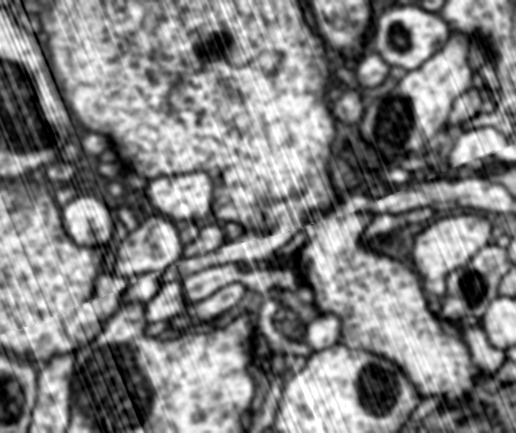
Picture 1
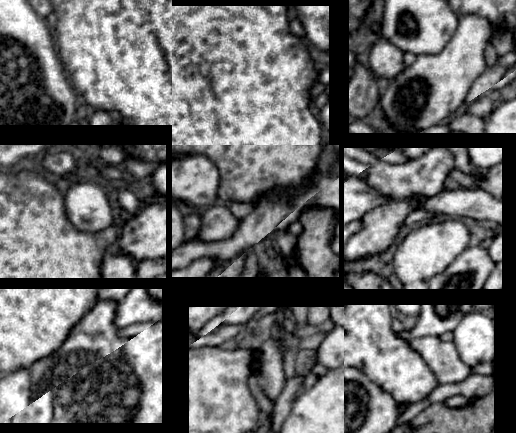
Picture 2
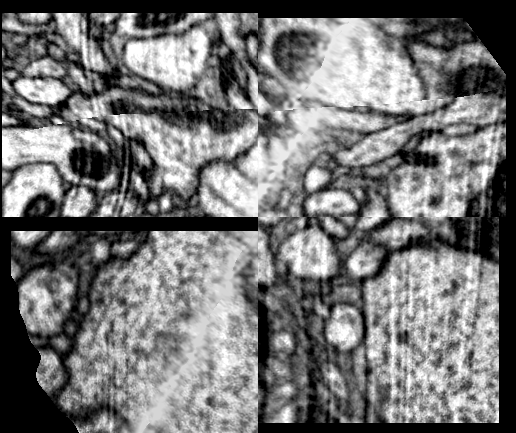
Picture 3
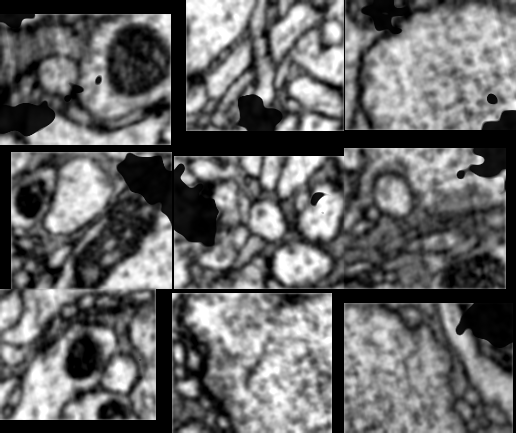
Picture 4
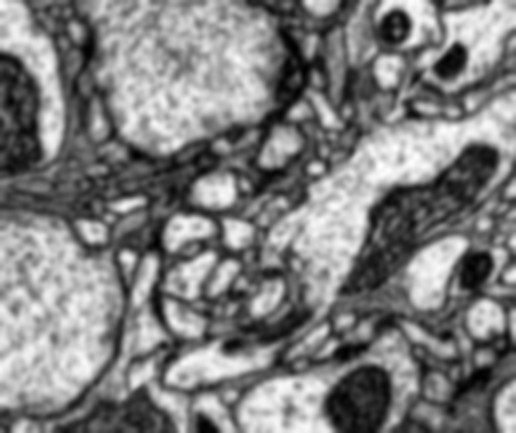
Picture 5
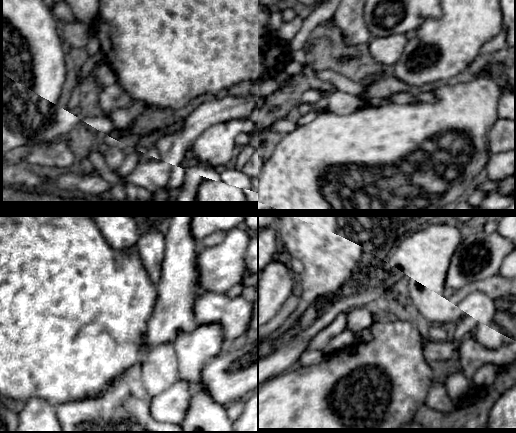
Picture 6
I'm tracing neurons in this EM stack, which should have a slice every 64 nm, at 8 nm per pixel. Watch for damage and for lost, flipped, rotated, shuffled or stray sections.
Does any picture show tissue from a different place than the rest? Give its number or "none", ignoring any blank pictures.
none

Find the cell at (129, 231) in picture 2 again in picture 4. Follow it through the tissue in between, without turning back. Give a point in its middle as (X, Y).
(326, 207)

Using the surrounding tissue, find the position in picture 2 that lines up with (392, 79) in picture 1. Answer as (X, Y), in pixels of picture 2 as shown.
(404, 67)

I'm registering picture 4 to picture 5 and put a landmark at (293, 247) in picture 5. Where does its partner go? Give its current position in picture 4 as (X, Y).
(238, 188)

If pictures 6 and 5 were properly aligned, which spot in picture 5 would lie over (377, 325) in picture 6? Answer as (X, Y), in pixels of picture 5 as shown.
(369, 325)

